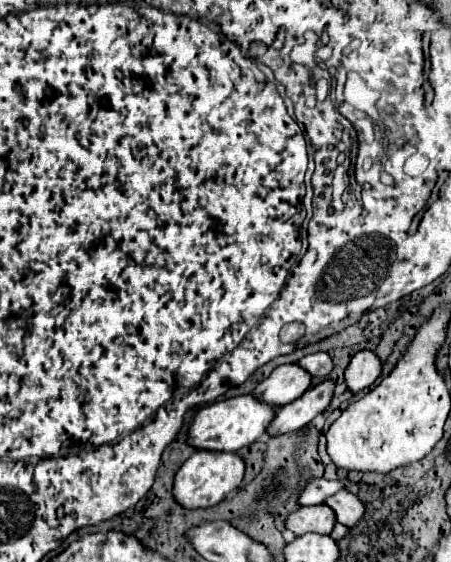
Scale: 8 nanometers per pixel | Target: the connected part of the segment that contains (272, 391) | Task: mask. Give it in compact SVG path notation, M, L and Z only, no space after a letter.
M285 363L255 387L255 395L271 405L287 405L311 387L311 375L299 363Z

